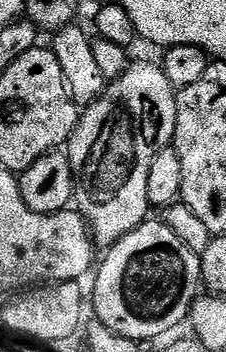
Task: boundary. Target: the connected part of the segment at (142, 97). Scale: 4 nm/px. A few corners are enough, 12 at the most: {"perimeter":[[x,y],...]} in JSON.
{"perimeter":[[135,61],[79,113],[64,153],[99,247],[151,217],[176,88]]}

